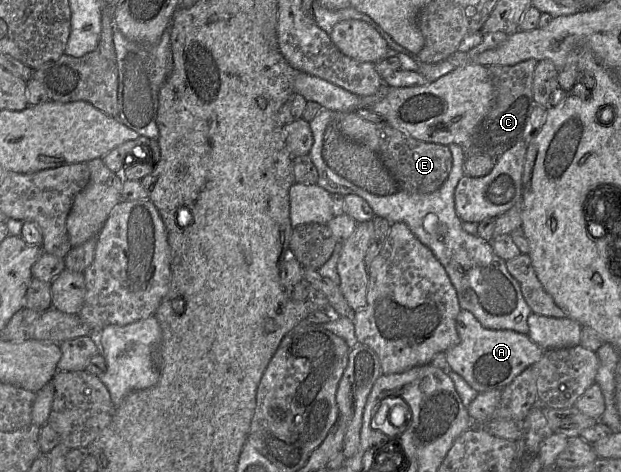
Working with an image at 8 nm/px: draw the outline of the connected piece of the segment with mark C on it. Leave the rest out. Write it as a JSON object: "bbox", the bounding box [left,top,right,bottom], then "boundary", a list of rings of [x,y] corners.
{"bbox":[464,59,536,160],"boundary":[[[528,59],[516,65],[486,66],[494,89],[491,108],[475,131],[470,144],[464,147],[465,158],[485,155],[496,160],[520,142],[529,143],[530,115],[536,105],[533,97],[533,78],[536,60]]]}

